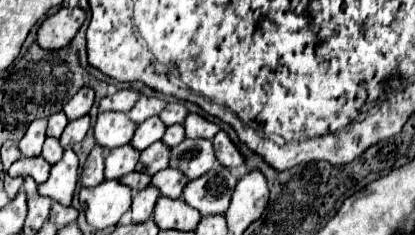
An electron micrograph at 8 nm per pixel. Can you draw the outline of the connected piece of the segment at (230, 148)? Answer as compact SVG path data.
M220 130L214 138L212 138L214 150L216 150L216 158L222 166L228 166L228 170L240 170L240 174L246 172L246 158L240 154L240 150L236 148L236 144L230 140L230 136Z

